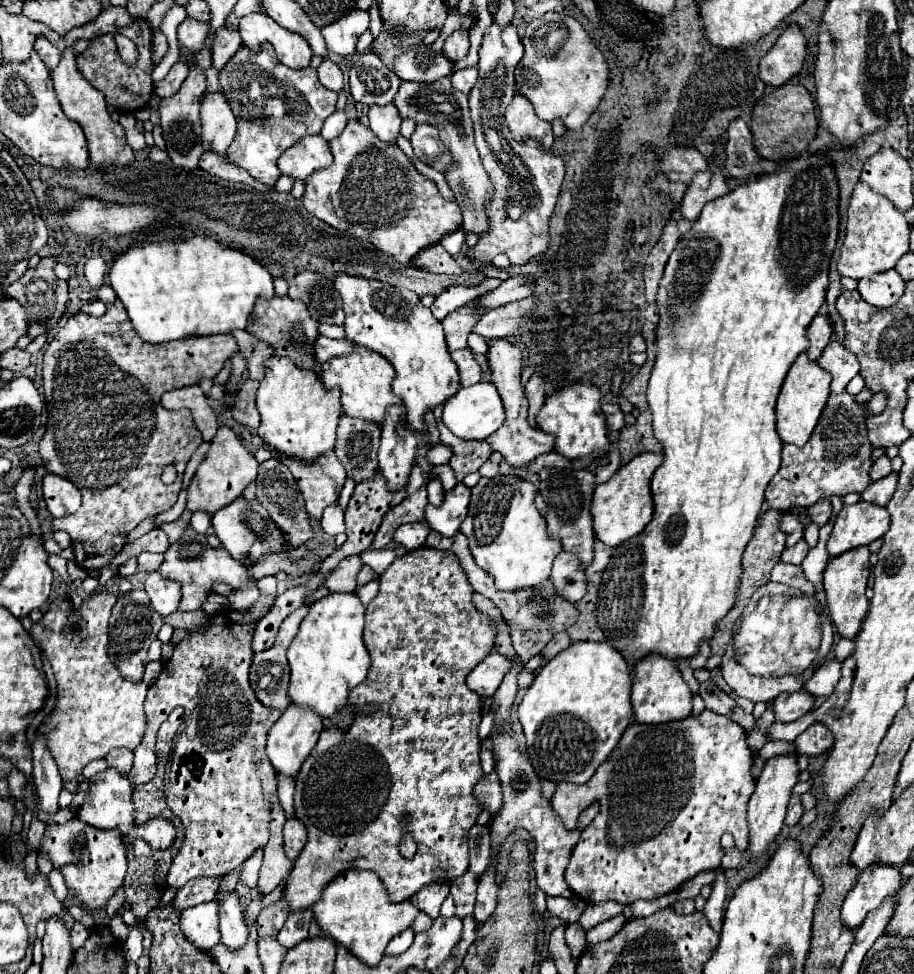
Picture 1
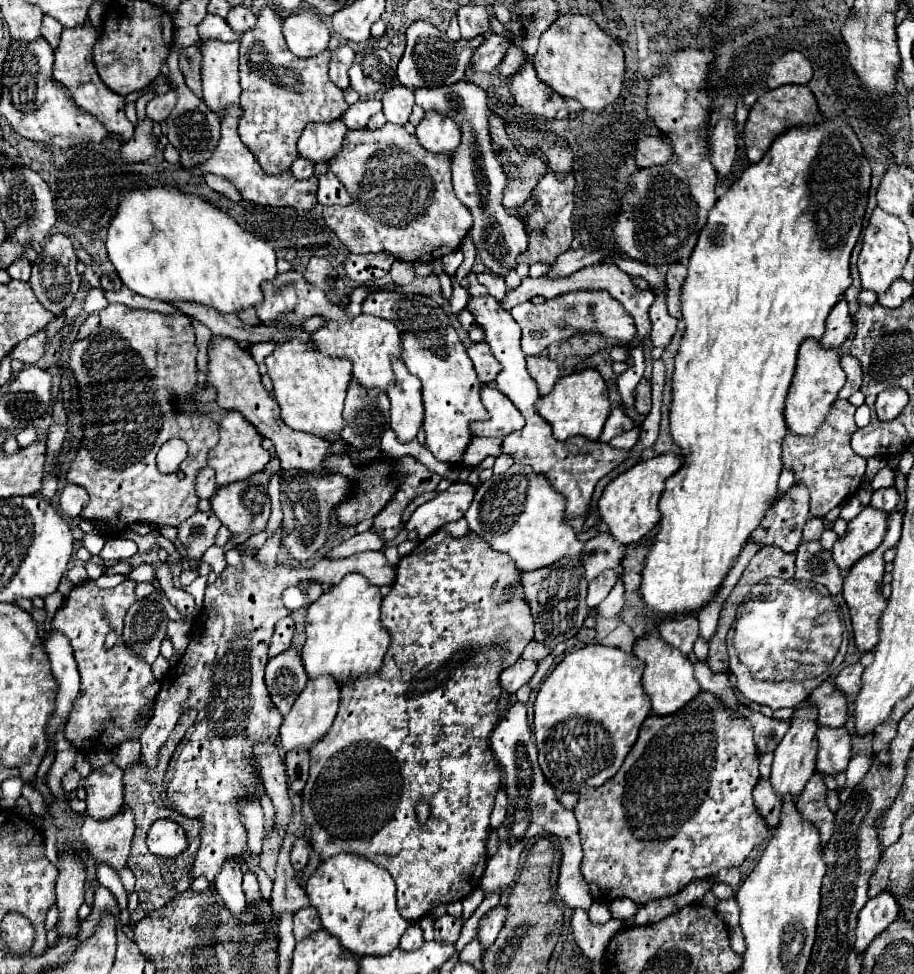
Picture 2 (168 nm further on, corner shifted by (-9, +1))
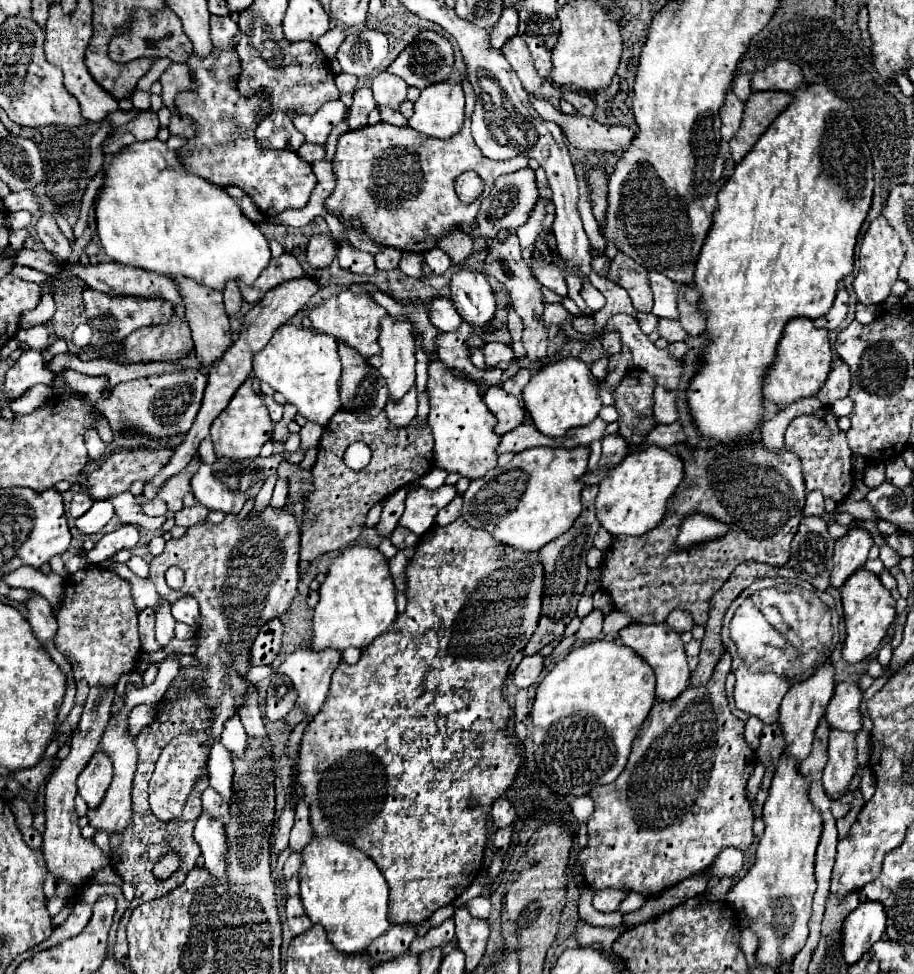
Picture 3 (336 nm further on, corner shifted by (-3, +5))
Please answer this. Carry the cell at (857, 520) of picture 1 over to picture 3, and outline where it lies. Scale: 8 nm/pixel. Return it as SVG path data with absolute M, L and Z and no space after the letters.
M851 528L847 536L839 538L835 542L835 554L833 554L835 566L831 570L831 586L841 588L851 574L863 568L871 546L873 546L873 540L869 532L863 528Z

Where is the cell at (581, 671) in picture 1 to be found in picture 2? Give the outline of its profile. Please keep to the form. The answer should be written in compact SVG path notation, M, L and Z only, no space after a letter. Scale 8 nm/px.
M587 644L567 652L563 660L545 676L535 700L535 742L539 750L539 766L555 790L579 792L583 788L597 788L621 768L627 752L637 740L643 720L651 712L651 704L641 688L643 662L635 654L603 644Z

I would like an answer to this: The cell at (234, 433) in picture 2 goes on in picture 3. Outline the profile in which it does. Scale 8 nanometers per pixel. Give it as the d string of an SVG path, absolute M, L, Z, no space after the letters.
M247 380L233 396L225 412L217 416L217 420L211 426L211 440L215 446L215 454L219 458L249 458L249 456L259 456L261 448L265 442L271 440L275 424L269 418L269 410L265 402L261 400L259 394L253 392L251 380Z

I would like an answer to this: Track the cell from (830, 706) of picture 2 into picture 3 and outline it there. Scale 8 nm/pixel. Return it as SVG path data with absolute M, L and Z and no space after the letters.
M837 684L835 694L827 706L827 722L843 732L859 732L863 726L863 718L859 712L861 698L863 690L857 684Z

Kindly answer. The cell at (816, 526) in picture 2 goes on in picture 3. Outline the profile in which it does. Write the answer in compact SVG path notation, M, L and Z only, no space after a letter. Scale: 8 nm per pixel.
M809 492L807 504L805 504L805 516L821 516L823 510L823 494L821 492Z

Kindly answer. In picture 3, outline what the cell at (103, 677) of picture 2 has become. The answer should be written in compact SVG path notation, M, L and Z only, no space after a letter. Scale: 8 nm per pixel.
M89 566L65 578L65 596L57 616L59 628L55 636L55 646L71 662L77 680L77 704L59 726L61 734L73 732L77 728L83 712L83 702L87 700L91 686L115 686L123 672L135 668L135 662L141 654L137 652L137 618L130 584L119 578L115 572L99 566Z

